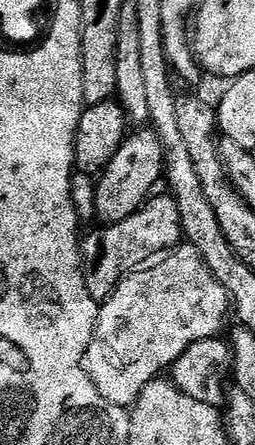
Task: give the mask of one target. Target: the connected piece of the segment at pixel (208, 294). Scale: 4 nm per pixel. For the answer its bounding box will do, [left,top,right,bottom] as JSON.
[90,244,232,408]

